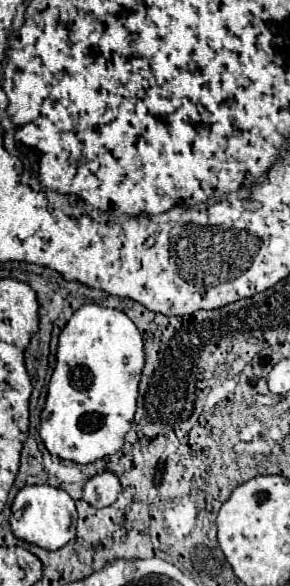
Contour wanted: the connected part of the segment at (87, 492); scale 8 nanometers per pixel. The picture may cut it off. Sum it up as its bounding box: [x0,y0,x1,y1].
[83,471,121,507]

